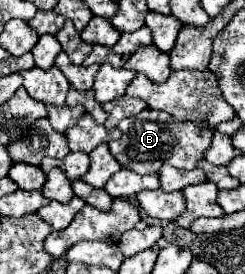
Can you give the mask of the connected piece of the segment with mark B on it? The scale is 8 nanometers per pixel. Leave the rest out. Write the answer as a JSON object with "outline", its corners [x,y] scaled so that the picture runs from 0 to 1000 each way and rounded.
{"outline":[[[596,394],[555,423],[490,438],[482,467],[498,474],[498,496],[482,511],[441,518],[441,540],[506,613],[531,613],[563,635],[645,628],[669,591],[686,591],[710,613],[792,620],[800,591],[833,577],[833,555],[857,533],[865,496],[857,467],[800,460],[776,445],[710,445],[702,423],[686,423],[686,409],[620,394]]]}

